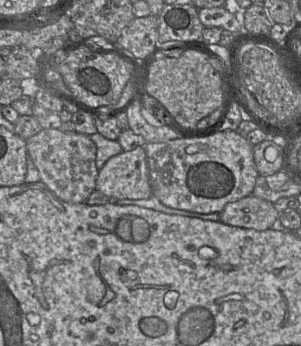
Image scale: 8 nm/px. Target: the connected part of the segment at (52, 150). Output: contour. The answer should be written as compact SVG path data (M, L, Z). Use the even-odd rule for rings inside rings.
M42 129L26 140L27 154L33 161L43 183L58 199L67 203L85 203L96 189L96 145L90 136L60 129Z

